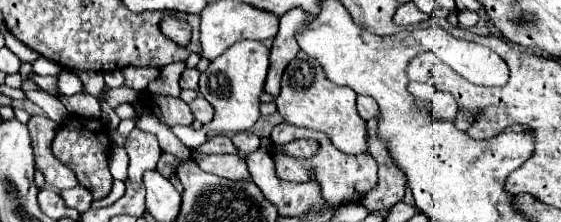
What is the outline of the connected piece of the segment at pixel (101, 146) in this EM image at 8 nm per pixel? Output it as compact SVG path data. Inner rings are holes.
M68 116L68 120L58 128L56 138L52 142L54 156L76 174L80 184L88 188L94 194L94 198L104 198L112 190L112 174L108 170L110 148L112 142L108 138L106 126L100 120L78 118L78 116Z

